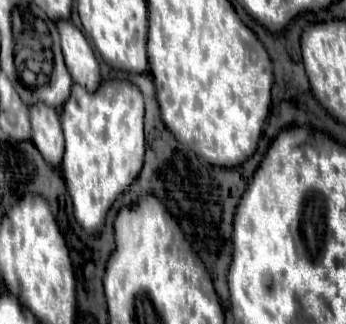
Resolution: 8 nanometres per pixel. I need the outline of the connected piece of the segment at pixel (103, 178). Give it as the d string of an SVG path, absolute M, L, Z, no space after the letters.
M106 81L100 85L96 93L84 91L84 87L72 85L72 95L64 103L62 113L62 131L66 139L66 153L62 161L62 177L68 189L68 195L74 205L74 217L78 225L90 233L96 235L102 231L106 215L112 207L112 203L132 185L132 181L140 175L142 159L144 159L144 99L138 87L126 83L126 81Z

